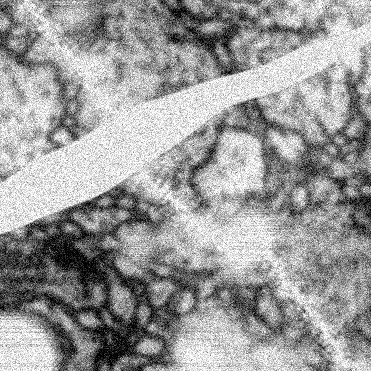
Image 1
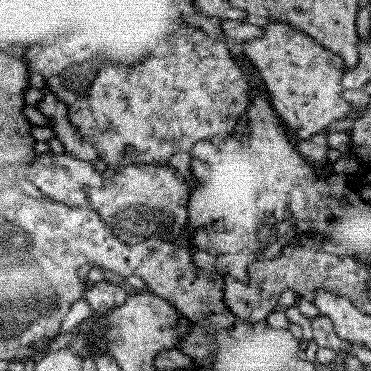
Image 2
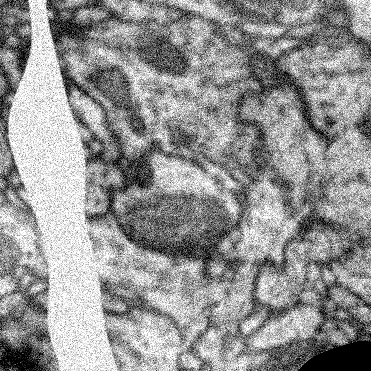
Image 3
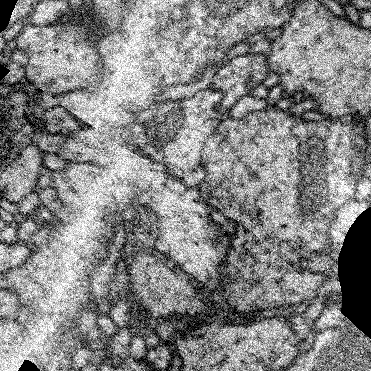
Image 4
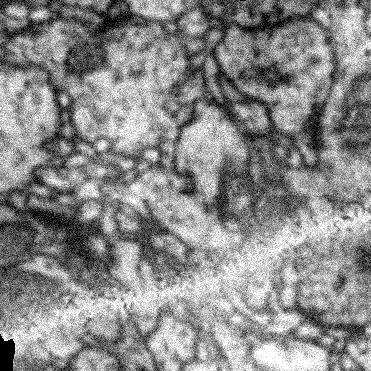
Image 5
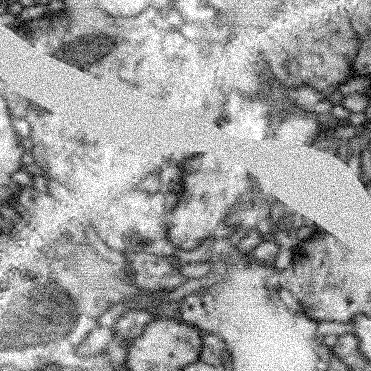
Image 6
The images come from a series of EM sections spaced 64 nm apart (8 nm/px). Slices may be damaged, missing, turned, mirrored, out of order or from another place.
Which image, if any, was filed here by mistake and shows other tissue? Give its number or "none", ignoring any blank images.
none

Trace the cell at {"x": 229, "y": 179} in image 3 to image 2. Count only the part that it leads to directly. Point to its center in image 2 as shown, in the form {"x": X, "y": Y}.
{"x": 183, "y": 163}

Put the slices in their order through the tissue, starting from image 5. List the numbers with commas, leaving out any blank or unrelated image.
5, 1, 6, 4, 2, 3

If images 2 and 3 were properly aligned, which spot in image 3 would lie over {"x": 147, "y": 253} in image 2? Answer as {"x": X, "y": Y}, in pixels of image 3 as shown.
{"x": 145, "y": 266}

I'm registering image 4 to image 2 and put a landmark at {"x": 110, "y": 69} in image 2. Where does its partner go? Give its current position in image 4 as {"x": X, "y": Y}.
{"x": 301, "y": 180}

